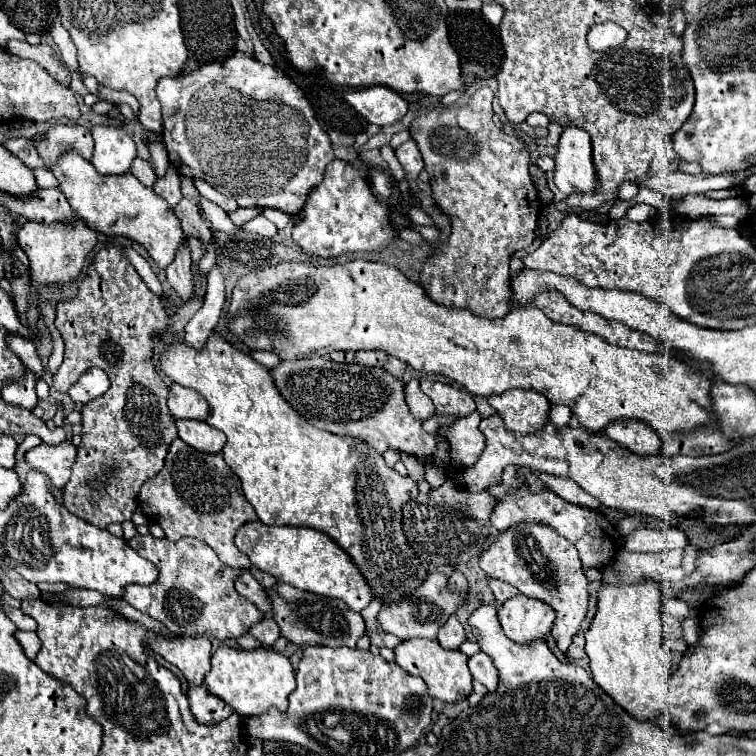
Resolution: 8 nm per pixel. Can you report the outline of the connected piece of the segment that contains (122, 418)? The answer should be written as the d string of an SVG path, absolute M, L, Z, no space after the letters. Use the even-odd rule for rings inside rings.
M118 246L102 248L94 256L92 264L88 266L86 278L78 286L78 296L70 302L64 302L56 312L54 324L66 348L64 362L54 374L54 388L68 390L76 382L76 378L80 378L92 366L102 368L110 378L108 392L82 406L82 444L78 446L78 454L72 464L72 476L64 486L64 508L74 516L94 524L96 528L106 528L112 522L124 522L132 518L132 512L138 508L138 486L142 486L146 478L152 478L154 474L158 474L158 470L162 470L166 448L170 448L170 442L178 438L176 420L170 416L170 410L166 406L168 386L152 364L154 336L164 328L164 314L168 312L160 298L148 290L148 286L142 282L142 278ZM112 464L116 472L110 476L110 482L104 488L94 490L88 480L104 474L106 466Z

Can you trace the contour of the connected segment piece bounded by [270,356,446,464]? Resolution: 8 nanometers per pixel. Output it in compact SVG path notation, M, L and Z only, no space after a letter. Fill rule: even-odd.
M312 356L304 360L282 360L270 374L282 398L306 422L338 436L360 438L378 454L392 448L430 464L434 460L436 444L446 440L442 430L428 434L422 428L422 420L412 416L404 400L404 382L384 368L368 368L362 364L334 362L328 356Z

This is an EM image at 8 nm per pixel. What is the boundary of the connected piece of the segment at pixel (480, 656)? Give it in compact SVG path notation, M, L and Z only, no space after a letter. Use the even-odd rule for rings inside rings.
M478 652L478 654L474 654L470 658L468 666L470 666L472 676L476 680L480 680L488 688L488 692L496 690L496 686L498 686L498 670L496 670L496 666L494 666L490 656L486 656L484 652Z

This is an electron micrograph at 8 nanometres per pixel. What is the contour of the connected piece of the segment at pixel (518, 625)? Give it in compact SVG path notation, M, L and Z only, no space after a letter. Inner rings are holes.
M518 594L498 606L498 622L508 638L530 642L534 638L544 638L546 632L550 632L554 610L536 598Z

